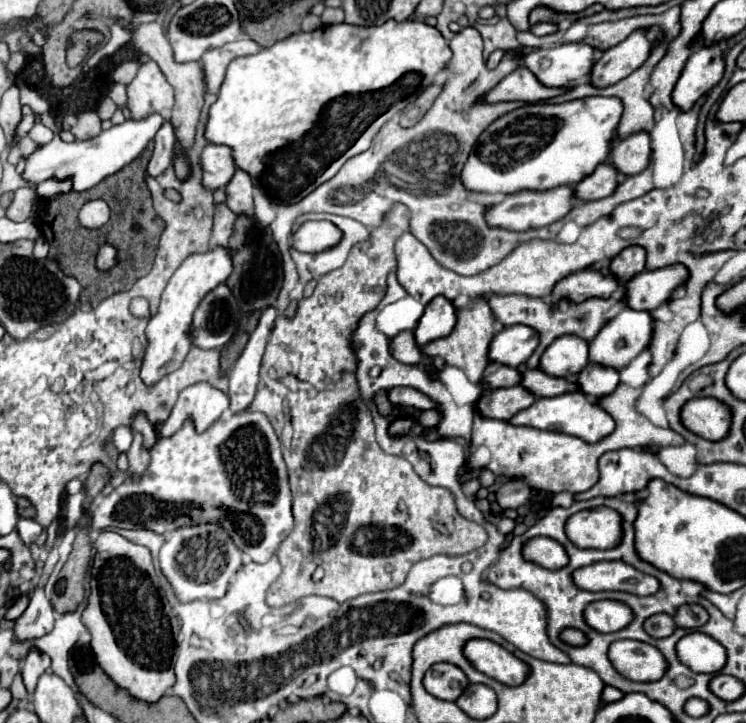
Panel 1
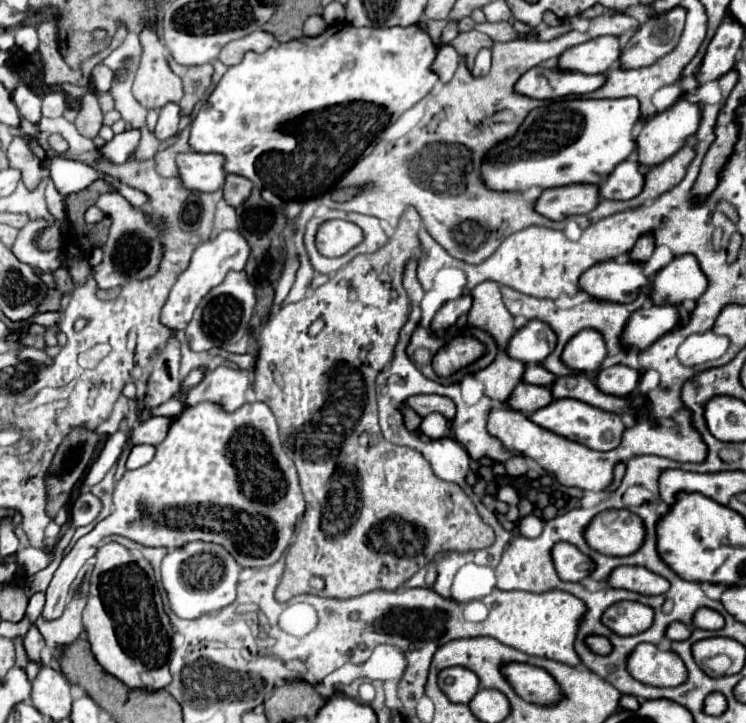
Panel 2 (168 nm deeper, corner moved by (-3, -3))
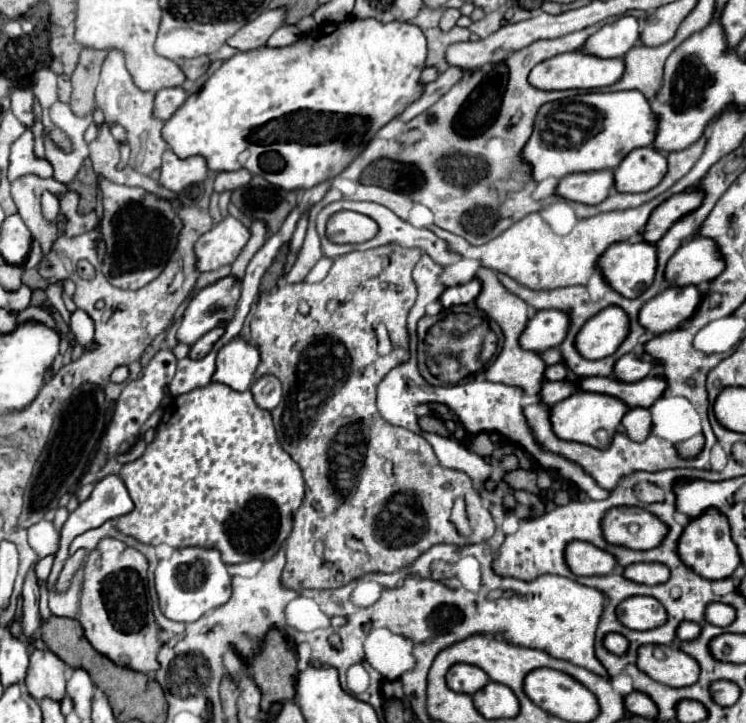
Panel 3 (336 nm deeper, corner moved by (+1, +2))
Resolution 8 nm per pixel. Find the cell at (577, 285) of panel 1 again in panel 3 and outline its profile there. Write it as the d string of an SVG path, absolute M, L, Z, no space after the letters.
M643 239L613 243L599 259L605 281L623 297L639 297L655 279L657 247Z

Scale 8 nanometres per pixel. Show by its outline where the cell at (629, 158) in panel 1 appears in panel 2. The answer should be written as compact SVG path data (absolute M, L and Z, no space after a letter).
M679 98L669 110L655 114L653 118L649 118L643 126L643 130L637 136L637 162L641 166L657 166L663 160L667 160L669 156L673 156L689 136L695 134L697 126L699 126L699 104L689 104L685 98Z

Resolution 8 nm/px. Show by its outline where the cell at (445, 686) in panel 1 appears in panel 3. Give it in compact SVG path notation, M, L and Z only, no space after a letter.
M457 663L447 673L447 685L457 693L473 695L479 689L483 689L487 683L489 683L489 675L475 665Z

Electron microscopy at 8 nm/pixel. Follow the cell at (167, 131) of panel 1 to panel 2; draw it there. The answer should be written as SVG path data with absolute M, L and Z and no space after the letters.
M167 104L159 110L159 122L155 128L155 136L165 142L167 138L175 136L179 130L179 106L177 104Z

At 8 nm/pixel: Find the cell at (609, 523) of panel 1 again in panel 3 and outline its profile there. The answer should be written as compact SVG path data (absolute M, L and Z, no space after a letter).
M615 507L603 517L603 537L629 549L653 549L667 531L669 527L659 517L641 507Z

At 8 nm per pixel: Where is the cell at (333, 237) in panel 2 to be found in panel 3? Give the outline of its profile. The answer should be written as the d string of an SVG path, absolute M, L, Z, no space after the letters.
M339 211L327 223L327 237L335 243L363 243L379 233L379 225L357 211Z

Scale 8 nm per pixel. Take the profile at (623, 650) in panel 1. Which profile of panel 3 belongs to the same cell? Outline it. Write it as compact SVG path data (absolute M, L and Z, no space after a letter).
M643 645L643 649L639 649L639 659L637 659L639 669L647 673L651 679L667 687L689 687L697 683L699 663L693 657L665 645L663 645L663 651L667 657L655 659L653 645Z

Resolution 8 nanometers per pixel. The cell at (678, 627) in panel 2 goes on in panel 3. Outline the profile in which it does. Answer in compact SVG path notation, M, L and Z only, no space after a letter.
M683 621L683 625L679 625L677 629L677 637L681 641L693 641L701 635L701 625L699 623L691 623L691 621Z

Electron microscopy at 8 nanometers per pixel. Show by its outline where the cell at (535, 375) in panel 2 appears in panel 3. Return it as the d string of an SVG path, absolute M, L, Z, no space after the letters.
M557 363L557 365L551 365L551 367L547 367L547 371L545 371L545 377L547 377L547 381L563 381L565 377L567 377L567 367L563 365L563 363Z

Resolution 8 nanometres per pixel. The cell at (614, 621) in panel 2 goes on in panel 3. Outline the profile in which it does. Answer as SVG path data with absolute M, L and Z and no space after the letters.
M629 597L619 605L617 617L629 629L647 631L663 625L667 621L667 611L655 597Z

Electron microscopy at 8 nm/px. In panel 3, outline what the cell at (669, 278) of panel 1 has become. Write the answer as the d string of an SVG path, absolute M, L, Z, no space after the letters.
M697 235L683 243L667 263L667 281L671 285L699 285L715 279L723 269L725 259L717 243Z

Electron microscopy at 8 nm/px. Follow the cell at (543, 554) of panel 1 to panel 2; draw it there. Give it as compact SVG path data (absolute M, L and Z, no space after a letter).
M557 542L551 550L551 556L553 556L553 564L561 580L581 582L593 570L591 558L587 558L569 542Z

